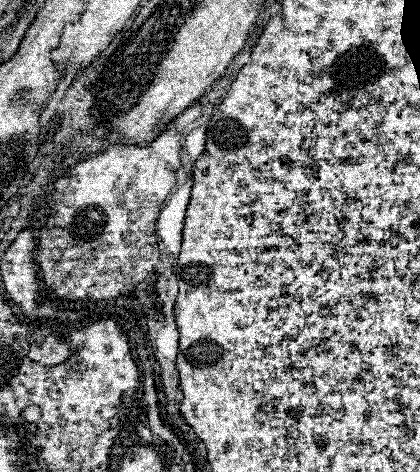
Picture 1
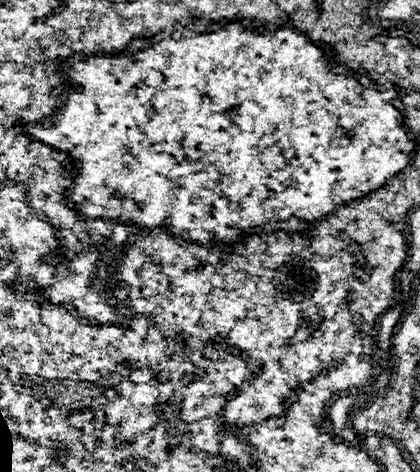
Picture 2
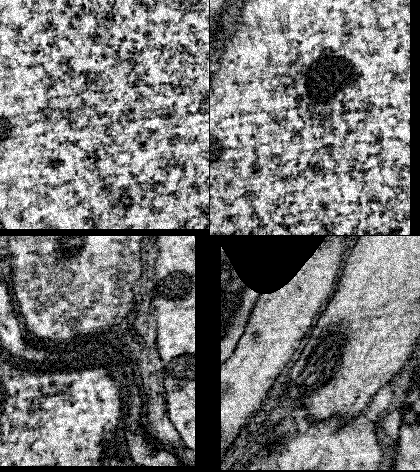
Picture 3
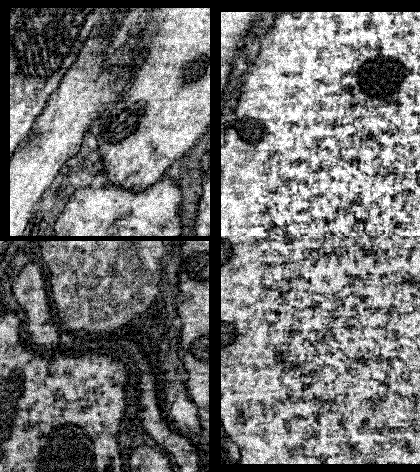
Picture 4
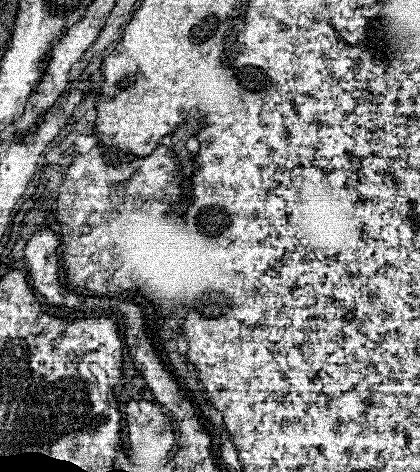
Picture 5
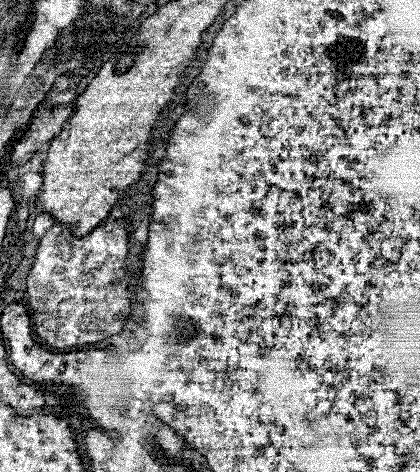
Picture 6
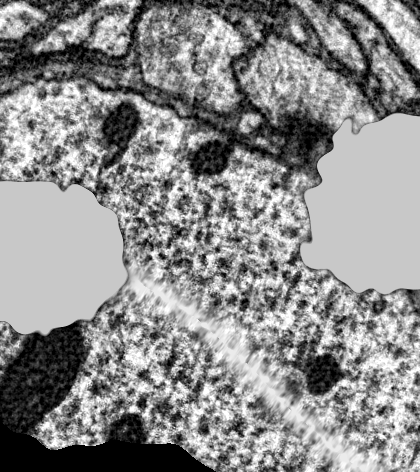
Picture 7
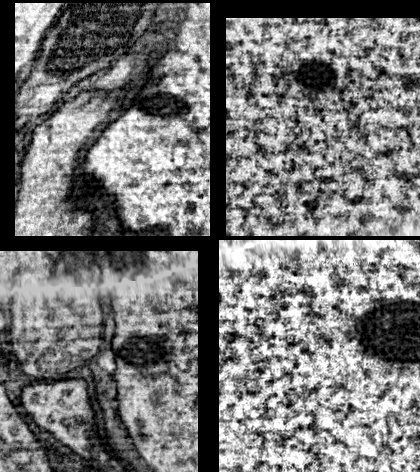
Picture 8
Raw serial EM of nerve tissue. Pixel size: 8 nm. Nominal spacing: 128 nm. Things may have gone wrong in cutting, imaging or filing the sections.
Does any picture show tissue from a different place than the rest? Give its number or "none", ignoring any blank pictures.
2

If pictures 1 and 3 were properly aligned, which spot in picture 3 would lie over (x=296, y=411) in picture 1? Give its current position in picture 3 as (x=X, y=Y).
(x=98, y=179)

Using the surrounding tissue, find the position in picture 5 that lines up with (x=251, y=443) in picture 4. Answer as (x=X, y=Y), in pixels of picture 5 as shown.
(x=247, y=415)

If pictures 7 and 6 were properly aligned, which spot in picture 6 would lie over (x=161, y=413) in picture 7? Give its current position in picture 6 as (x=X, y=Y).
(x=419, y=204)

